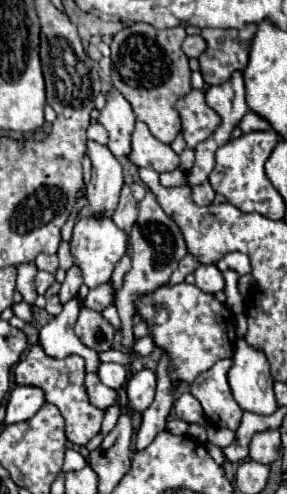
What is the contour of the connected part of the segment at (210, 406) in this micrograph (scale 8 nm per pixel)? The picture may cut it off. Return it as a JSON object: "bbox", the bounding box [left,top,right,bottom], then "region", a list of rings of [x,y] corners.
{"bbox":[191,359,243,431],"region":[[[231,359],[217,361],[211,369],[203,371],[191,383],[191,393],[203,405],[205,415],[213,427],[227,427],[235,431],[241,423],[243,411],[235,403],[227,383],[229,367],[231,367]]]}

